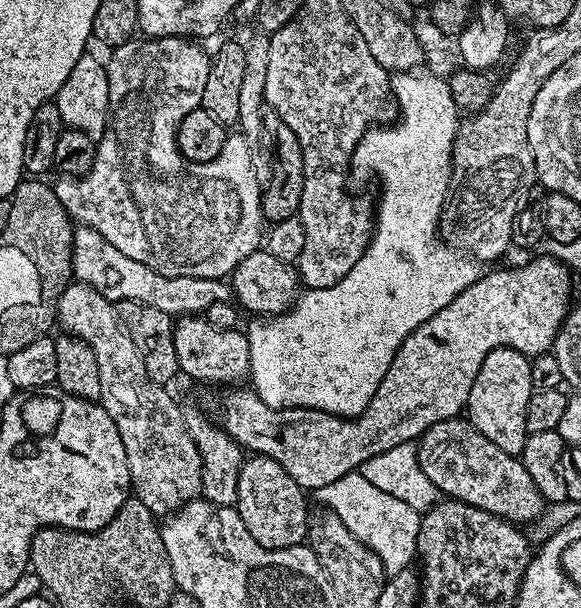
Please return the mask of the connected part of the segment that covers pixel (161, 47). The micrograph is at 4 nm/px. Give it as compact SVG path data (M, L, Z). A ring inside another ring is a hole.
M150 36L142 39L144 42L132 40L114 47L110 51L111 59L106 59L107 79L109 80L109 106L107 107L107 130L103 133L103 137L98 139L95 148L95 163L89 173L79 176L59 176L53 182L57 200L64 206L70 217L76 223L91 226L97 232L101 232L101 236L105 236L105 240L109 240L109 244L113 244L113 248L117 248L117 252L125 252L125 256L129 256L129 260L141 260L141 264L145 264L149 268L159 266L159 246L155 246L155 242L159 242L159 238L155 238L155 230L151 230L151 242L147 242L147 170L159 170L159 166L167 166L167 162L171 162L171 166L180 166L179 162L182 158L175 158L175 154L179 151L179 125L185 116L189 116L189 112L200 109L203 93L205 92L205 80L209 80L209 68L211 67L211 58L202 50L202 45L196 44L194 41L185 38L176 38L174 42L170 42L168 38L153 38Z

